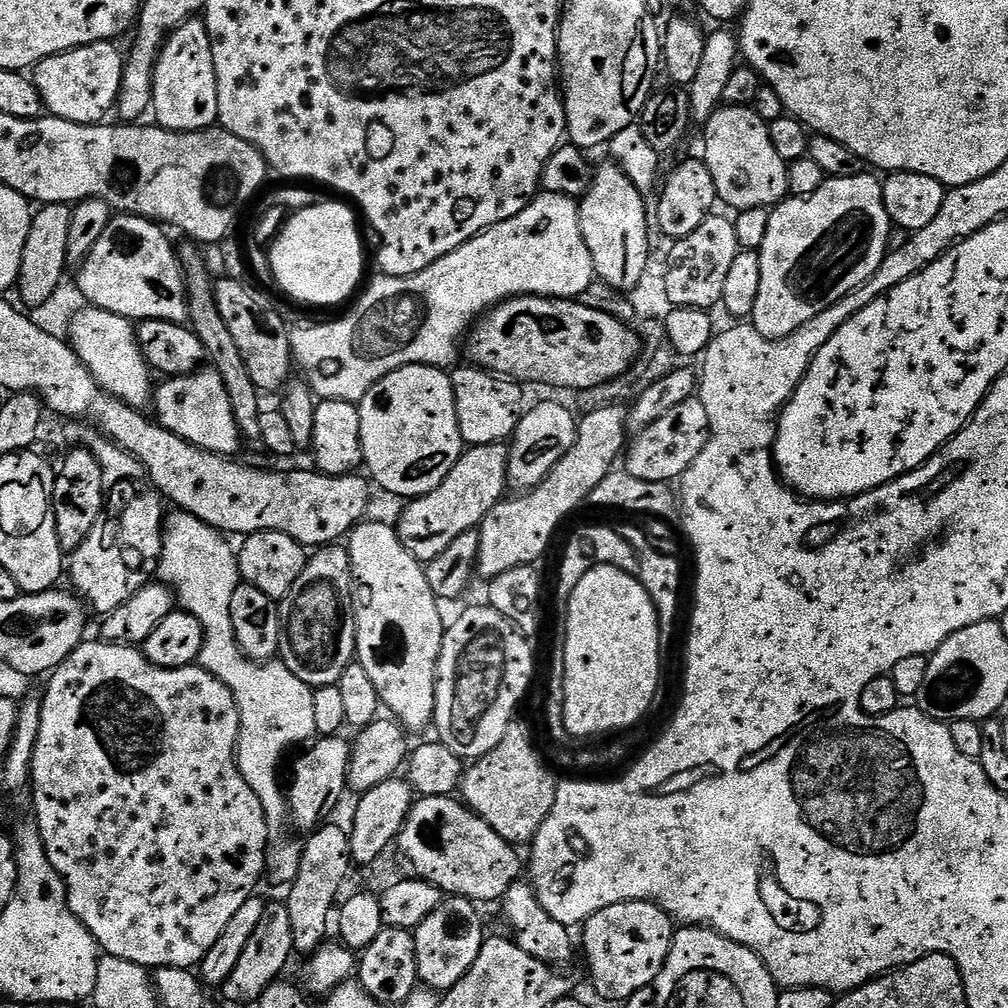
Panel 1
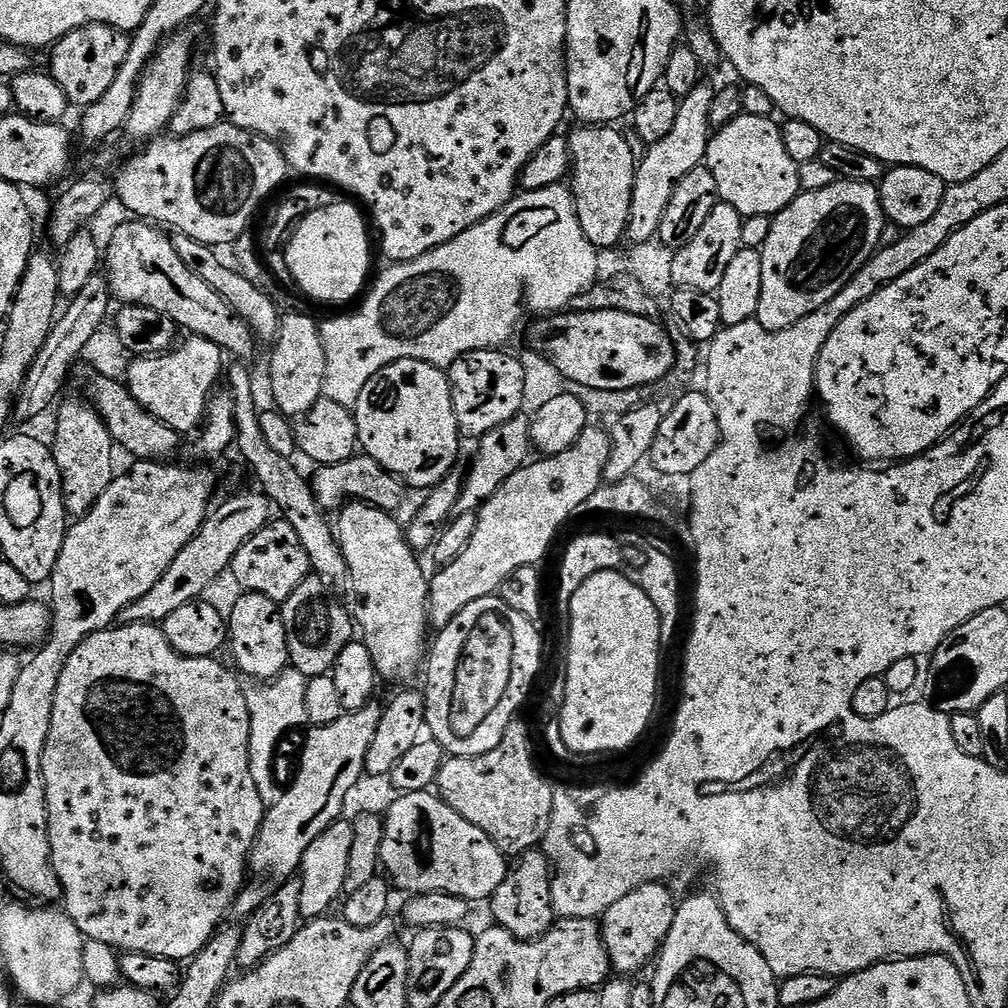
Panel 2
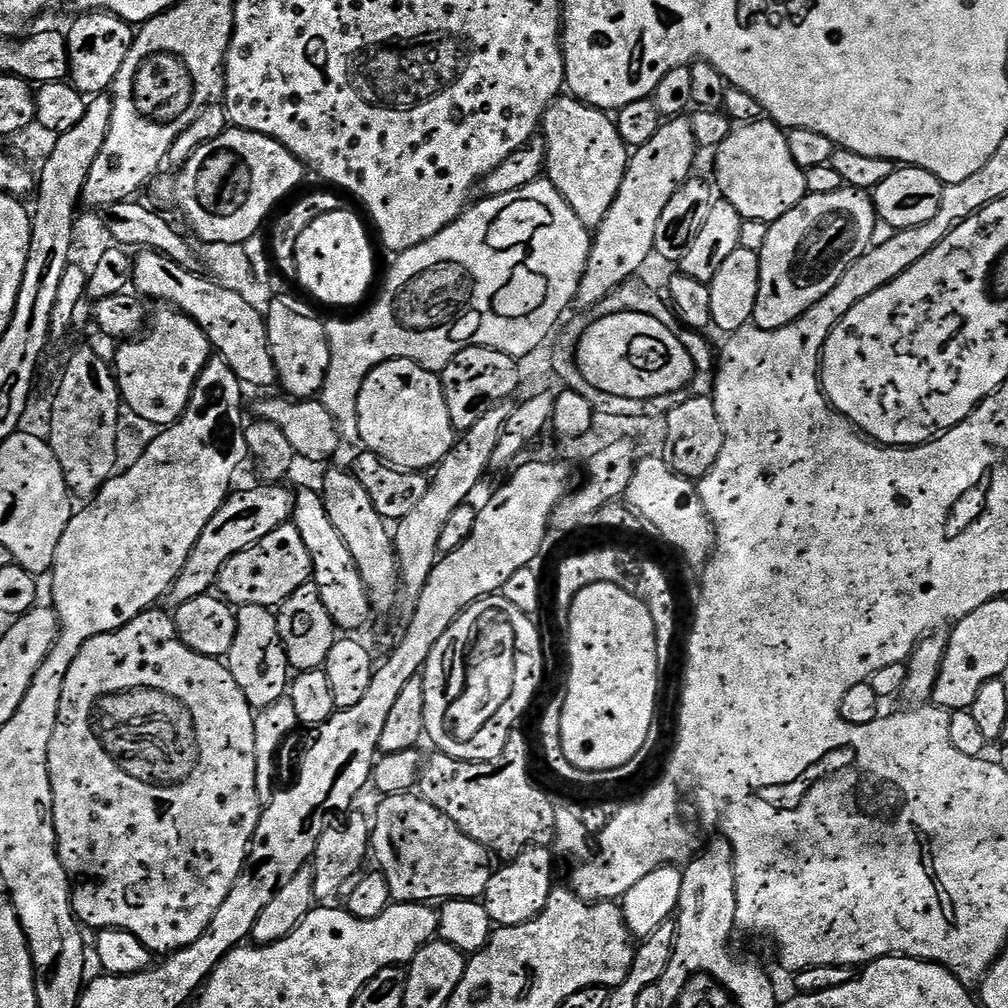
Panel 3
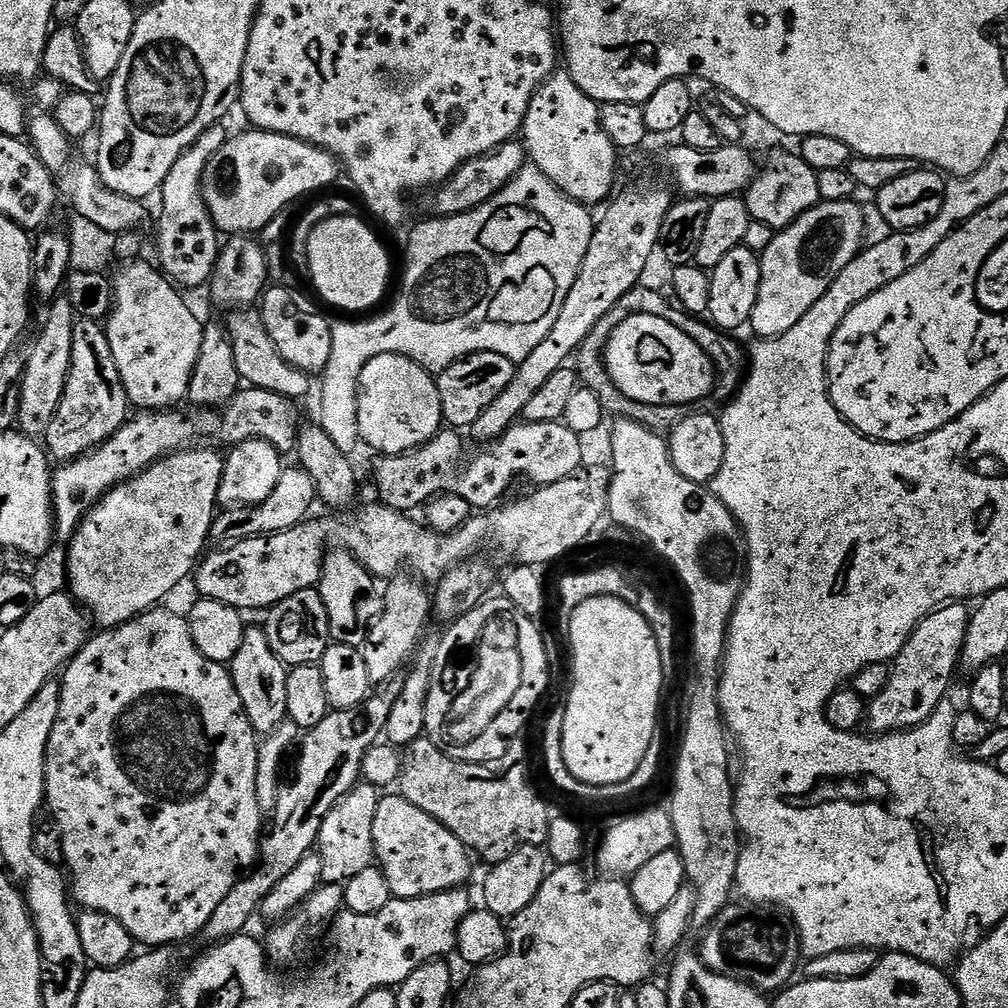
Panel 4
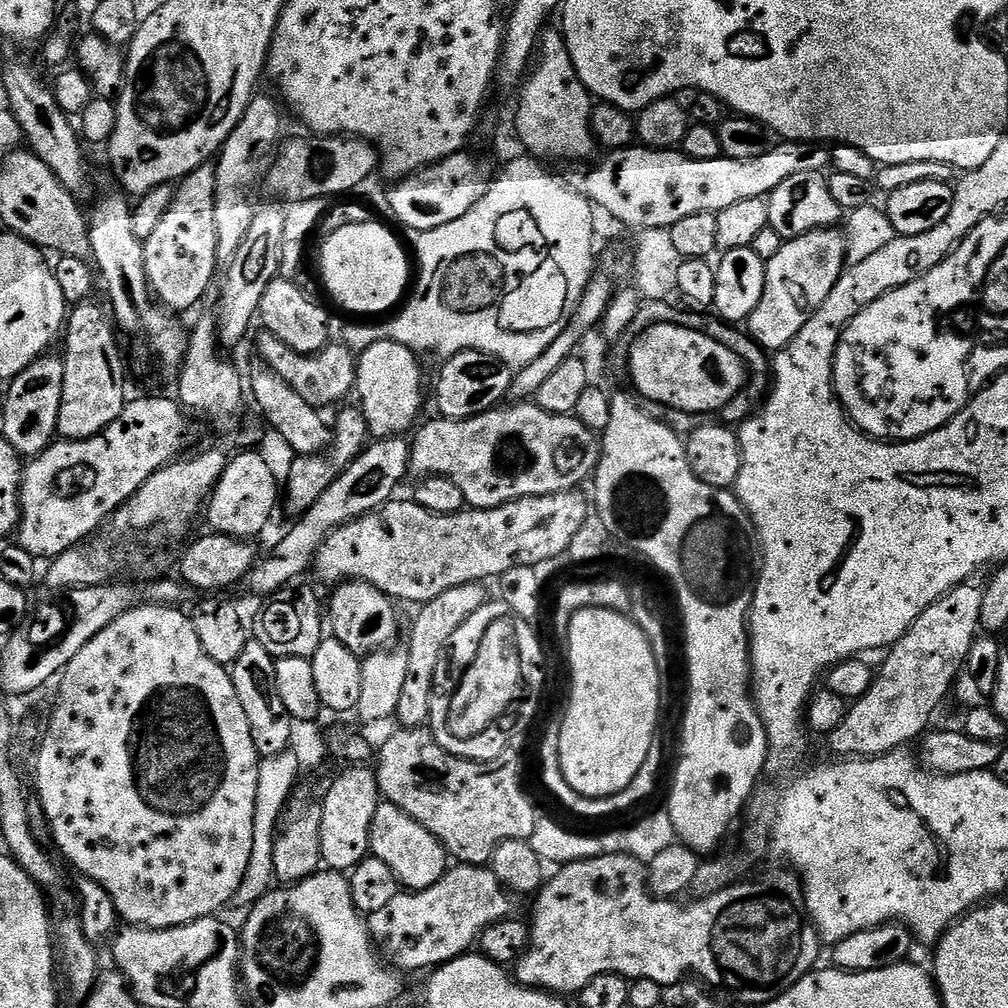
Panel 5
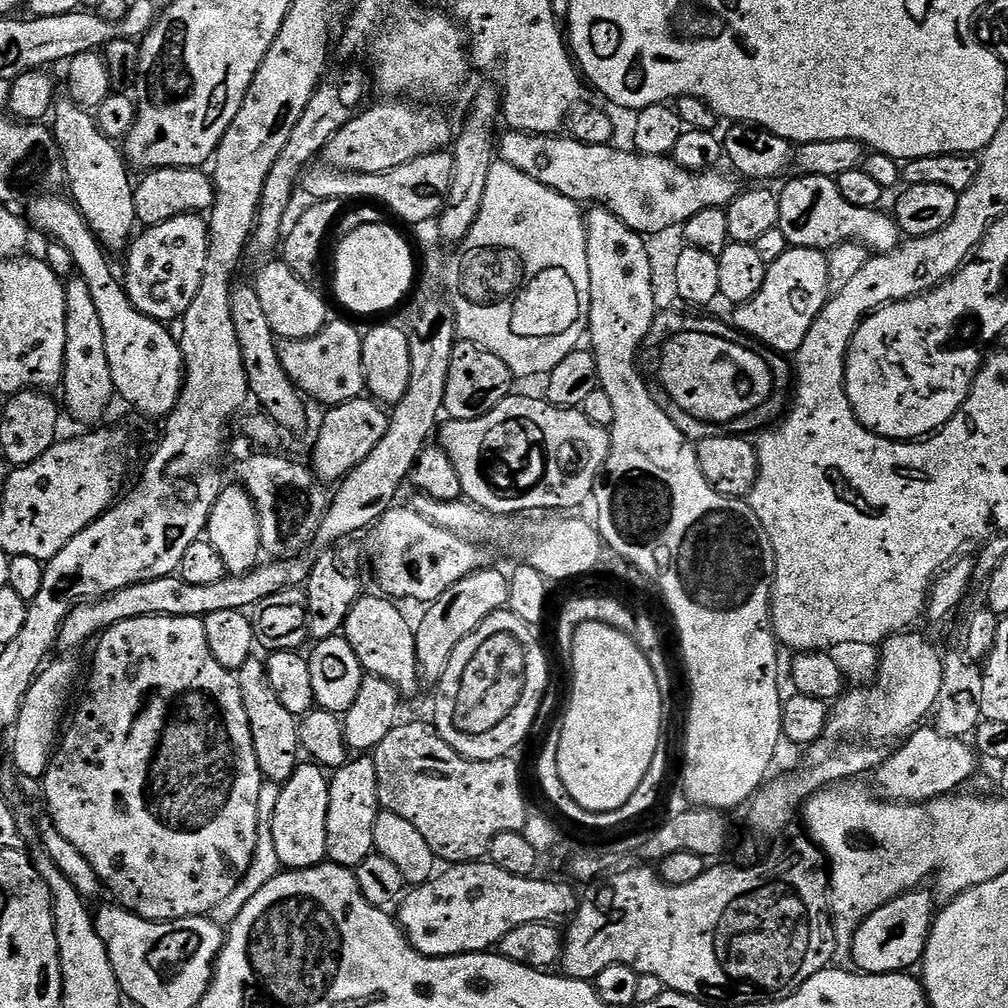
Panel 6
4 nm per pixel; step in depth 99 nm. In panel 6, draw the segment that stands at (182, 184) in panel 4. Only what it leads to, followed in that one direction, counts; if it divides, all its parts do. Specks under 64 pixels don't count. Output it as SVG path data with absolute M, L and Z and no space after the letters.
M189 214L153 224L143 231L127 249L128 265L122 271L123 286L132 305L142 314L161 322L179 321L186 310L190 310L198 286L202 286L210 243L207 219L200 214Z

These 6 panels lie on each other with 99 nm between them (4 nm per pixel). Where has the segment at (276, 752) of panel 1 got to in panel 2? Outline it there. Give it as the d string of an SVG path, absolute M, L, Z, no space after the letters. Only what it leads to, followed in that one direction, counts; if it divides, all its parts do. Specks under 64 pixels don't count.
M289 666L275 680L257 683L244 693L250 710L250 762L254 782L260 792L272 794L277 791L276 784L272 781L272 755L275 754L280 739L287 732L308 724L305 700L307 685L308 680L304 675L297 668Z

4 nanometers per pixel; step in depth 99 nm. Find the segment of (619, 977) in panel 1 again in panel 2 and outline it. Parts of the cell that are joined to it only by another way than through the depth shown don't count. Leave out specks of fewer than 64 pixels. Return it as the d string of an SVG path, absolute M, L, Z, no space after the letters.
M663 883L647 884L641 888L636 888L630 894L626 894L626 898L614 902L614 906L610 906L610 910L604 912L602 917L604 945L608 951L608 963L613 973L640 972L648 963L648 967L653 963L654 957L663 948L664 940L668 937L668 931L676 917L678 900L677 897L674 898L672 895L674 895L673 889Z

